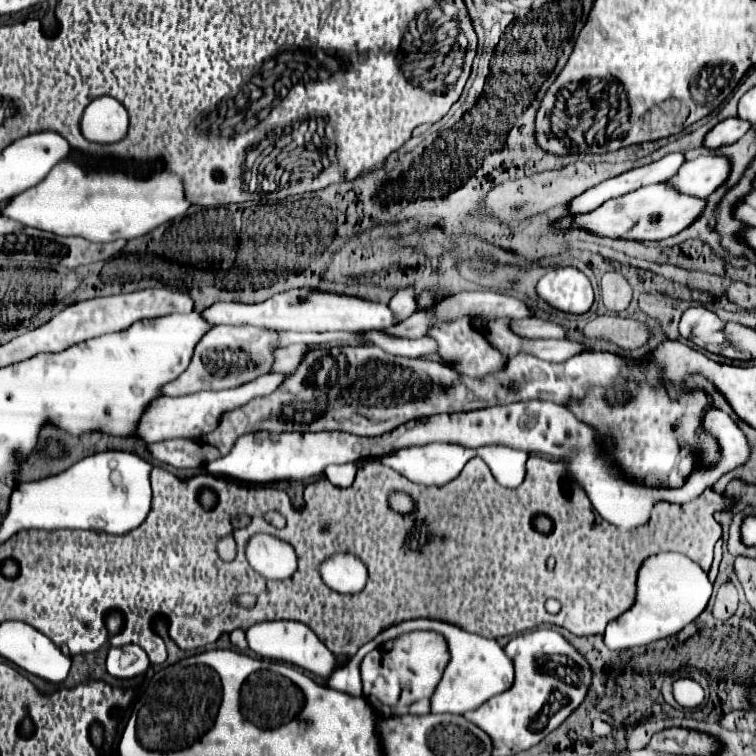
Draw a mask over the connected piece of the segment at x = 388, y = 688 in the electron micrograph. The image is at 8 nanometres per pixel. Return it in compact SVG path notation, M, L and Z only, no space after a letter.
M409 631L389 639L379 649L373 649L361 663L363 697L383 717L399 717L407 713L427 715L431 695L435 693L449 659L451 653L441 633Z

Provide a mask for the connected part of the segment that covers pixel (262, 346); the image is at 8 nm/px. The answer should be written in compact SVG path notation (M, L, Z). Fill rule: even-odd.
M219 325L211 329L195 347L195 355L191 359L191 367L167 387L167 395L187 395L197 391L219 391L219 389L233 389L245 383L255 381L261 375L267 375L273 367L273 341L279 335L273 329L265 327L251 327L251 325Z

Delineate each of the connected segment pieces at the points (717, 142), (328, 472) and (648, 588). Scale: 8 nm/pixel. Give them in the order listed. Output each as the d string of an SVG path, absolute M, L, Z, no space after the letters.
M729 117L725 121L721 121L719 125L713 127L713 131L707 133L705 137L705 147L709 149L717 149L717 147L723 147L723 145L731 145L735 141L739 141L753 125L745 119L739 119L739 117Z
M345 463L345 465L329 465L325 471L325 477L337 485L337 487L351 487L355 481L355 473L357 467L353 463Z
M681 553L651 555L639 569L635 607L607 625L605 645L609 649L629 649L673 637L705 611L711 593L713 585L707 573L689 557Z

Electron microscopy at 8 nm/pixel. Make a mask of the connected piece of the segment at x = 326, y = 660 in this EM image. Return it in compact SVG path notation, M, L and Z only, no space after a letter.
M261 621L261 623L251 625L245 631L245 639L247 639L249 649L263 659L285 661L285 663L297 665L297 667L307 669L321 677L331 675L331 671L335 667L333 653L319 641L319 637L307 625L303 625L299 621Z

